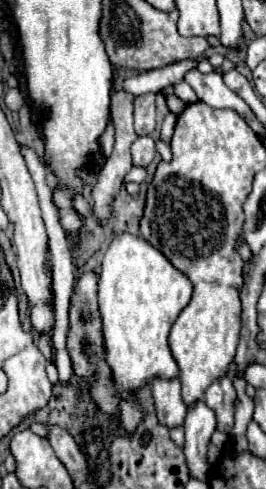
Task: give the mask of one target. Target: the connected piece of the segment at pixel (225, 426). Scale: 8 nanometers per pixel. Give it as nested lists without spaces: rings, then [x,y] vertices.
[[[228,375],[218,377],[204,393],[204,403],[216,411],[216,419],[218,419],[218,431],[222,433],[230,433],[232,425],[234,425],[234,399],[236,399],[236,391],[234,385],[230,381]]]

